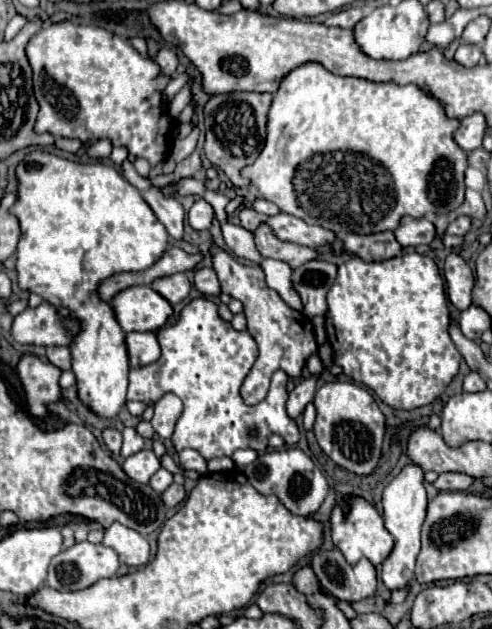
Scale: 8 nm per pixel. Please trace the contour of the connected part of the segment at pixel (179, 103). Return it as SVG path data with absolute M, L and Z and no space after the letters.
M186 85L186 87L182 87L182 89L176 93L176 97L174 97L172 103L170 103L170 113L172 113L172 117L178 119L180 111L182 111L186 105L190 105L190 103L192 103L192 87Z

